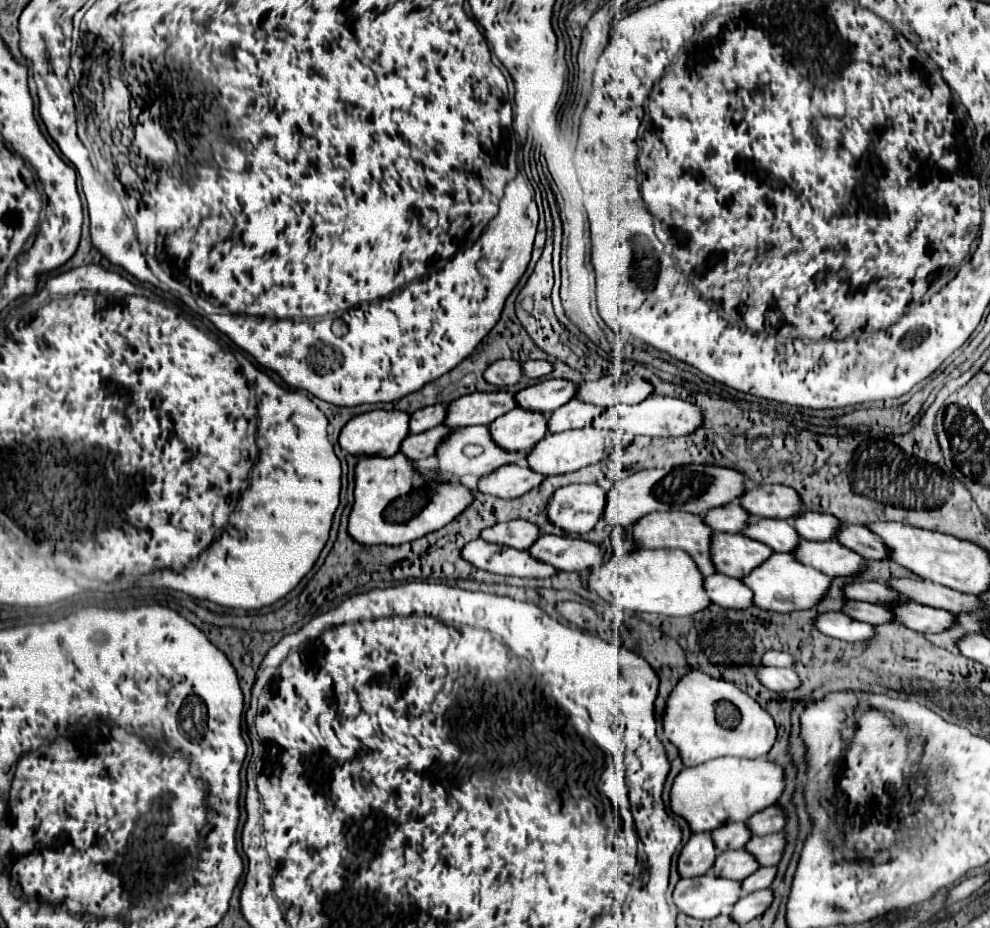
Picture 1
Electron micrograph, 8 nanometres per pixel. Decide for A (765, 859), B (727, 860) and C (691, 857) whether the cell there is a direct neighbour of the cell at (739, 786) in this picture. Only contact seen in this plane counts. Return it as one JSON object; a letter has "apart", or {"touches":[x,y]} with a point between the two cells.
{"A":"apart","B":"apart","C":{"touches":[701,832]}}

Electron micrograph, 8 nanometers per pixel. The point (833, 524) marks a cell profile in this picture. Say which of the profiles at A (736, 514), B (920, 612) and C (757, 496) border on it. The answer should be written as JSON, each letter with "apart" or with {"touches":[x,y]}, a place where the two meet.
{"A":"apart","B":"apart","C":{"touches":[797,515]}}

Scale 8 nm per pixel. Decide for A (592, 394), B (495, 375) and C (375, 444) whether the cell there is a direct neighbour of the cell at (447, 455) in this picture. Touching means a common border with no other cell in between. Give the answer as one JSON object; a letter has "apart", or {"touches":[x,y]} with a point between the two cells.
{"A":"apart","B":"apart","C":"apart"}

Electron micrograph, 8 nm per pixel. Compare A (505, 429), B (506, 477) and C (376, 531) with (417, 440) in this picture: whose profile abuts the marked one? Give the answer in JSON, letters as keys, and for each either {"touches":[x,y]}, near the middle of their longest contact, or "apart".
{"A":"apart","B":"apart","C":{"touches":[404,454]}}

